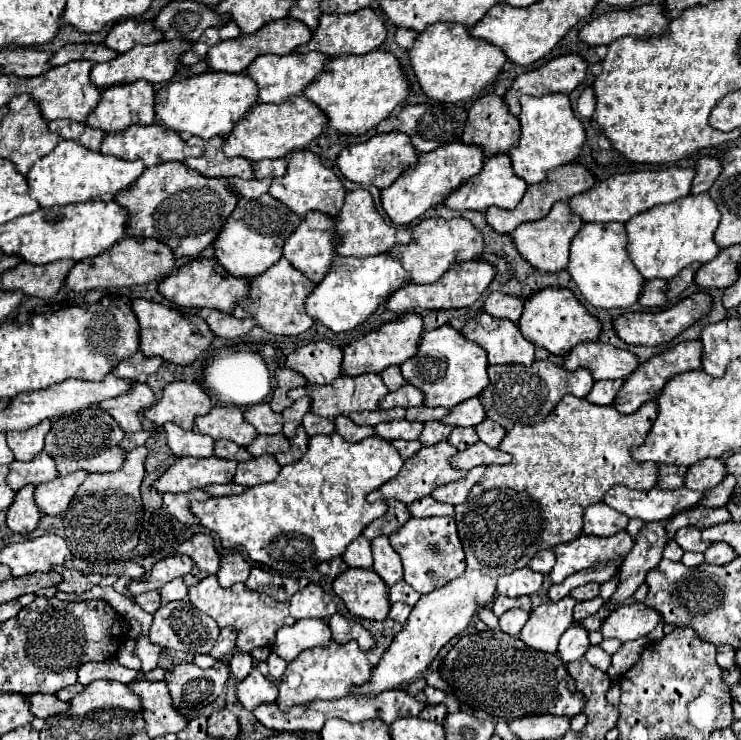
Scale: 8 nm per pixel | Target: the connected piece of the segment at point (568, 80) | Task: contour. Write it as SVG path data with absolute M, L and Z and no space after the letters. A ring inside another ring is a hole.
M566 54L552 58L544 66L520 74L512 88L506 92L504 100L510 114L520 114L520 96L544 96L544 94L570 94L582 84L588 70L588 62L578 54Z

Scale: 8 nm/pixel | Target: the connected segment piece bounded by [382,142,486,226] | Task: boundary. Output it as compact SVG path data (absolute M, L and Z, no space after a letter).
M452 142L448 146L440 146L434 152L420 154L418 164L412 170L406 170L392 186L382 190L382 206L394 224L410 224L418 216L422 216L428 208L442 204L456 188L460 188L470 176L478 174L484 166L484 150L480 146Z

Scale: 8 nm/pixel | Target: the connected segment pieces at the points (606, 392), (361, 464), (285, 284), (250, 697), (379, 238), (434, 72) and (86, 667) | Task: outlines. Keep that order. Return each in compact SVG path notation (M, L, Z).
M598 380L594 384L594 388L590 390L590 394L586 396L586 400L592 402L592 404L612 404L622 386L624 386L624 380L620 380L620 382L616 382L616 380Z
M340 434L330 436L312 436L308 442L308 452L296 464L288 464L280 470L278 478L268 484L260 484L256 488L246 488L240 496L220 496L208 498L204 502L194 500L190 504L192 514L200 520L200 524L218 534L224 548L242 548L248 552L250 560L266 564L268 568L292 574L298 570L314 570L322 562L328 562L336 556L342 556L348 544L362 534L368 522L386 514L386 502L368 504L366 496L394 478L404 466L404 458L398 454L392 442L382 440L378 436L364 438L362 442L350 444Z
M282 256L268 272L250 280L250 296L246 300L242 300L234 308L232 314L236 318L254 318L266 332L298 336L316 324L316 320L308 318L308 314L304 310L304 302L306 302L308 294L312 294L314 288L316 288L316 284L310 278L306 278L300 270L296 270Z
M252 670L236 686L236 694L240 704L252 712L256 710L256 706L262 706L262 702L276 702L278 686L268 676L262 676L258 670Z
M358 188L346 194L344 208L334 218L336 220L336 252L340 256L376 256L388 252L396 244L412 242L412 232L408 228L390 226L374 208L372 196L368 190Z
M436 22L416 38L410 50L410 62L428 98L438 102L460 102L480 94L488 84L492 84L500 74L506 56L500 48L478 38L474 40L470 30L462 24Z
M116 658L104 660L104 662L86 662L78 670L78 682L90 684L94 680L118 680L124 684L130 684L138 680L138 670L130 670L126 666L120 666Z

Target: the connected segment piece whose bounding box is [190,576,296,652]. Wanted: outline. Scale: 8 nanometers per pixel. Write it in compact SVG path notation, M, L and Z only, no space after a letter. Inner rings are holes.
M208 576L204 580L200 580L200 584L190 588L190 602L204 614L212 616L216 620L216 624L220 628L234 628L238 632L238 640L236 640L236 648L242 652L252 652L254 648L260 646L274 646L274 638L276 632L282 626L294 624L296 620L290 616L288 612L288 602L276 602L272 598L268 598L266 594L260 594L256 590L248 590L246 584L234 584L230 588L222 588L218 584L216 576Z

